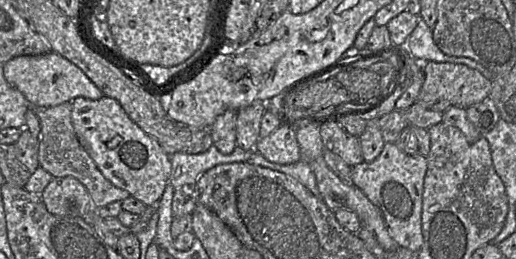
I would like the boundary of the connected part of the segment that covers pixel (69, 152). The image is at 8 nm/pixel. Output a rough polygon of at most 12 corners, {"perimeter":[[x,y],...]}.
{"perimeter":[[71,103],[35,108],[39,167],[73,177],[93,208],[130,195],[79,143]]}

